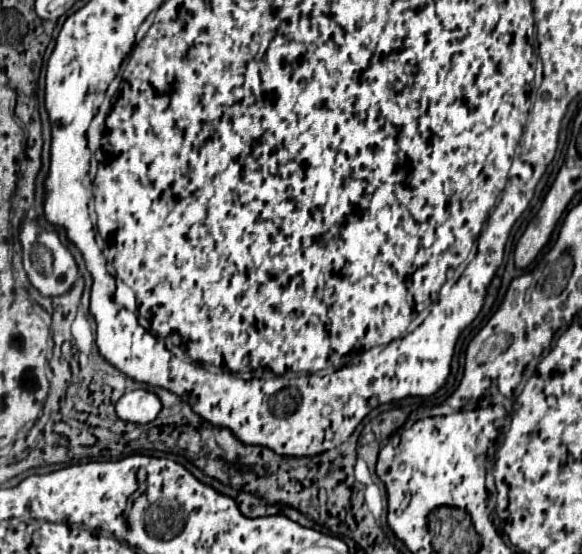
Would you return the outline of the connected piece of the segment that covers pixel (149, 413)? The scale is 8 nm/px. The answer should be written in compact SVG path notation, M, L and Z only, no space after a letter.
M133 390L133 392L123 394L121 400L117 402L117 416L127 422L149 424L159 416L161 408L163 404L155 392Z

